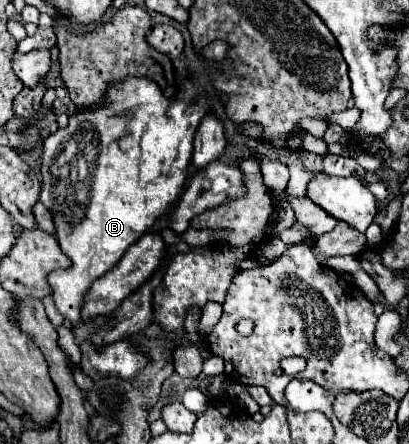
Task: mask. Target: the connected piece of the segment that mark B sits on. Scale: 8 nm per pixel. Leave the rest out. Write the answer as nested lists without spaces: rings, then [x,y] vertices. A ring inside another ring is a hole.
[[[207,76],[201,82],[187,82],[175,100],[167,100],[161,88],[149,78],[125,78],[109,88],[105,106],[99,110],[73,112],[69,126],[59,128],[43,144],[41,202],[51,210],[59,246],[73,262],[67,270],[51,272],[49,284],[57,310],[71,322],[73,334],[81,340],[81,368],[93,380],[109,374],[133,378],[145,364],[145,356],[133,352],[129,340],[103,346],[101,352],[91,346],[91,334],[95,334],[107,318],[101,316],[83,322],[83,294],[95,278],[111,270],[125,250],[143,236],[161,214],[171,210],[181,196],[193,154],[195,130],[211,110],[211,100],[205,94],[207,84]],[[193,96],[197,96],[195,104],[191,104]]]

